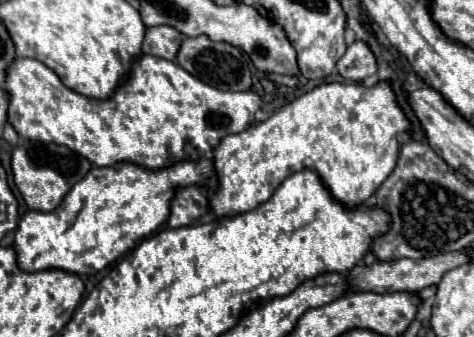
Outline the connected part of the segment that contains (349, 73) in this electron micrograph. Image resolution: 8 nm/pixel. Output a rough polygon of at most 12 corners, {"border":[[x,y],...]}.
{"border":[[353,41],[337,69],[359,83],[377,73],[377,59],[365,41]]}

